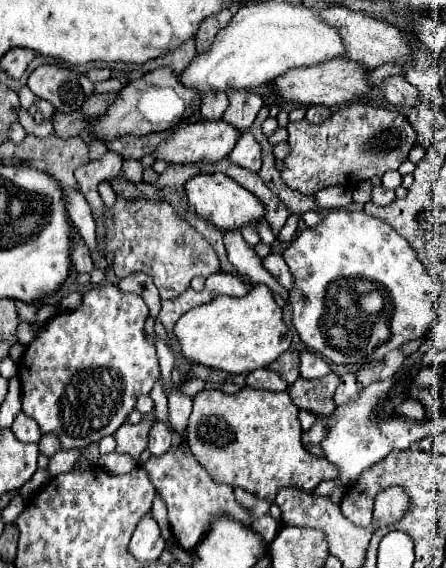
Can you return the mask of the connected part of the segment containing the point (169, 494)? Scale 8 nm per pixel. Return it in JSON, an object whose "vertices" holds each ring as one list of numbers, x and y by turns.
{"vertices":[[180,446,176,448,176,452,166,452,164,456,152,456,144,464,144,470,148,472,156,492,164,500,164,504,168,508,168,522,170,522,172,534,184,550,192,550,192,546,196,546,196,542,202,538,204,530,208,528,208,522,212,522,212,518,216,518,218,514,228,514,230,518,244,522,244,526,252,526,252,530,258,530,258,534,268,544,276,538,278,522,270,514,266,514,262,518,254,518,248,510,244,510,236,502,232,486,214,482,208,476,208,472,196,462,196,458,192,454,184,454]]}

